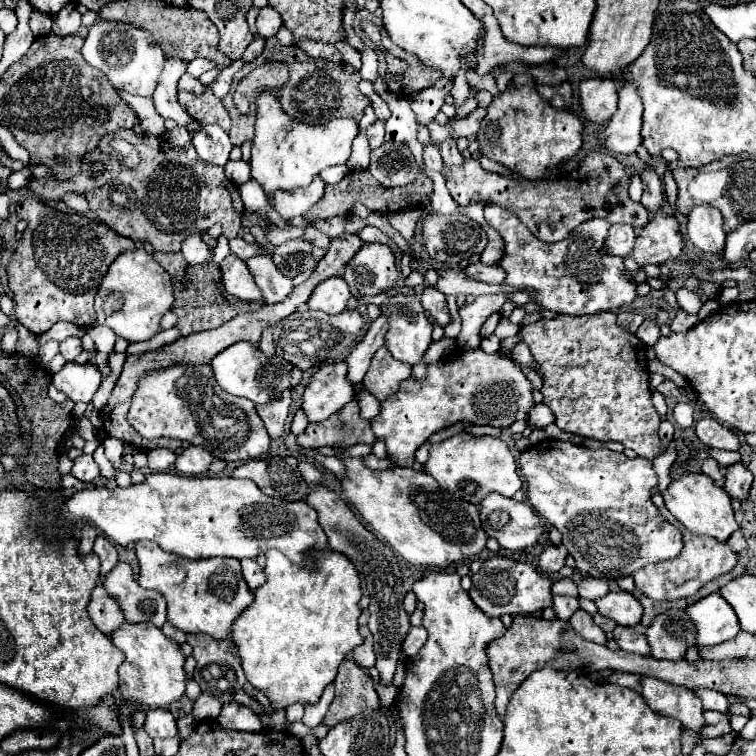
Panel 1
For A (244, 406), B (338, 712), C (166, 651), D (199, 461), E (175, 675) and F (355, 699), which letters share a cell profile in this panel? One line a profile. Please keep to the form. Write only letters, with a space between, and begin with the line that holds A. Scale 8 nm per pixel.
A
B F
C E
D

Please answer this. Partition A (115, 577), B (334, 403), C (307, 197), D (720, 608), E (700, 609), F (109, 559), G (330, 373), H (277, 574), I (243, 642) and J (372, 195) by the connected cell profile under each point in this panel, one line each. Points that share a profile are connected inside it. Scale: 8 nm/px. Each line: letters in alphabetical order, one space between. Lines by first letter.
A
B G
C
D E
F
H I
J

